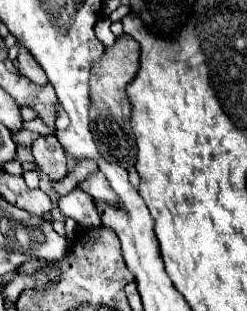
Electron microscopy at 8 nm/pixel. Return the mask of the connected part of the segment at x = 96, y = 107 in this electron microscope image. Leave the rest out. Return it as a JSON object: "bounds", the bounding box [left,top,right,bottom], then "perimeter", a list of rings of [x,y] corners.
{"bounds":[91,36,141,170],"perimeter":[[[121,36],[115,40],[111,48],[105,50],[103,58],[95,64],[91,72],[91,100],[93,100],[91,132],[95,136],[95,142],[103,158],[127,170],[133,168],[137,162],[137,144],[129,126],[131,102],[127,96],[127,84],[131,84],[131,80],[135,78],[135,72],[139,72],[139,56],[141,56],[139,42],[131,36]]]}

